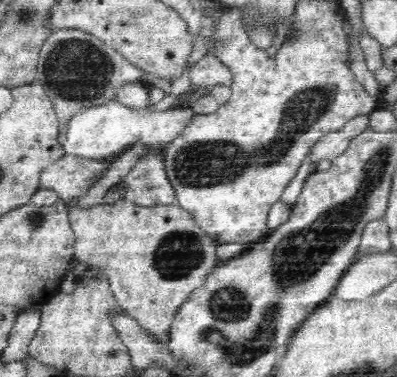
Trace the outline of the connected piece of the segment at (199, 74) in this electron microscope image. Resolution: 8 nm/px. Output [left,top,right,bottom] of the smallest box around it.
[188,56,234,91]

